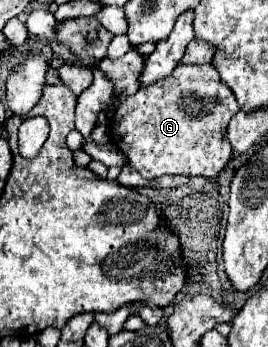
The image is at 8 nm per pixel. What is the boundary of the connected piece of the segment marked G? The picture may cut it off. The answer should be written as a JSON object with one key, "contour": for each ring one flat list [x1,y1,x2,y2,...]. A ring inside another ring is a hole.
{"contour":[[177,65,171,77,165,77,159,85,139,89,117,111,109,121,111,141,117,147,121,145,129,165,145,179,161,175,217,177,233,155,225,129,239,105,211,65],[189,101,195,109,189,109]]}

